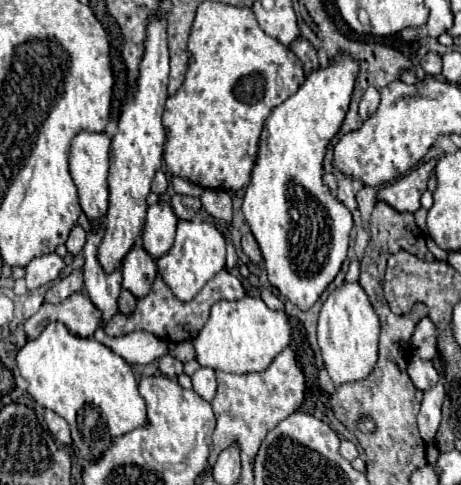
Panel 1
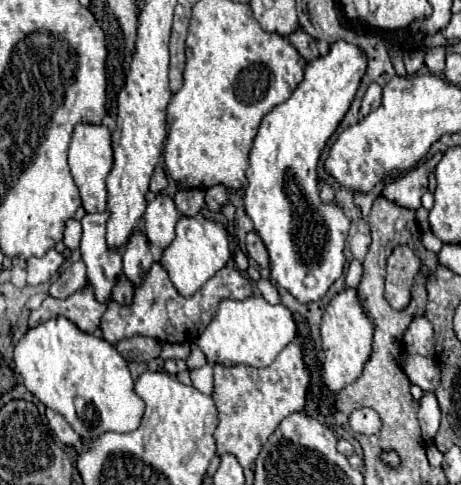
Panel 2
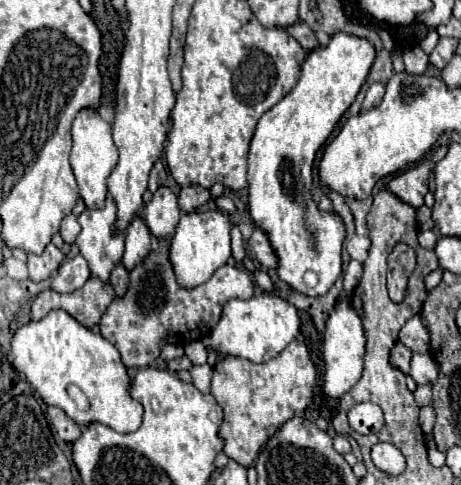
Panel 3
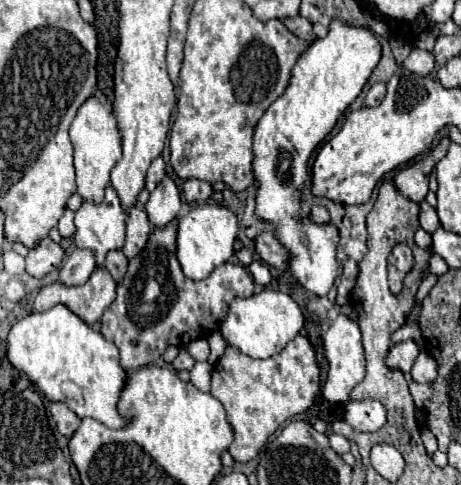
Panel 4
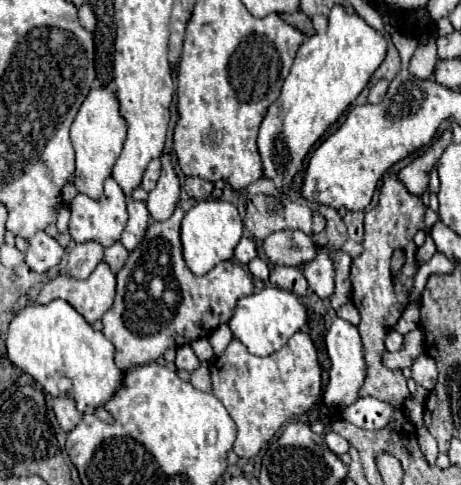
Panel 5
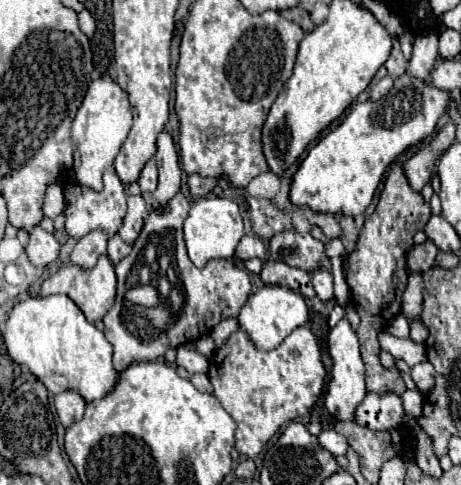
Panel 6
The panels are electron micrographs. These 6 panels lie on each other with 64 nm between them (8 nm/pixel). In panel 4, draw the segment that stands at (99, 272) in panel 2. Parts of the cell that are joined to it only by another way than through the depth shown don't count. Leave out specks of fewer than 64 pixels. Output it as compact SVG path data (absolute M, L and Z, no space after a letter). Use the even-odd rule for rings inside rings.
M112 186L106 188L106 198L102 204L84 202L76 212L74 224L74 242L78 248L88 248L94 252L96 268L104 268L104 260L110 250L120 250L124 246L126 216Z

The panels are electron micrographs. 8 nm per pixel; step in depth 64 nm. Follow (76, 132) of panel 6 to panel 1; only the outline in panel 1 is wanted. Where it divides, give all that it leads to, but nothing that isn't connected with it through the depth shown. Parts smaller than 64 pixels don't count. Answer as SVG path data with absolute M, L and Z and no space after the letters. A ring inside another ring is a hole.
M80 132L72 142L70 174L78 188L82 212L90 220L102 220L108 212L108 154L110 154L110 138L106 134Z

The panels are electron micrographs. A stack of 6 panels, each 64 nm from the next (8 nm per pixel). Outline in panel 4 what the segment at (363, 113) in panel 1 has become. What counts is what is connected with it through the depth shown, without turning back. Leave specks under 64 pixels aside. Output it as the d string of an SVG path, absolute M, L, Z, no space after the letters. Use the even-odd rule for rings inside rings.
M376 82L368 94L366 94L366 106L378 106L386 96L386 84L384 82Z

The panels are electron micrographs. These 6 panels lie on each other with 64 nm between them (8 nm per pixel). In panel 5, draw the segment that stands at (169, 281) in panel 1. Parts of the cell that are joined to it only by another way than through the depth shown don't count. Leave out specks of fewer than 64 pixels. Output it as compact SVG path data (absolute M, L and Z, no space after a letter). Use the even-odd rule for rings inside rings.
M202 200L196 206L192 206L182 218L182 228L180 228L182 256L190 272L196 276L204 276L218 262L230 260L234 256L234 248L242 236L242 230L244 230L244 224L238 216L236 206L232 206L230 202Z

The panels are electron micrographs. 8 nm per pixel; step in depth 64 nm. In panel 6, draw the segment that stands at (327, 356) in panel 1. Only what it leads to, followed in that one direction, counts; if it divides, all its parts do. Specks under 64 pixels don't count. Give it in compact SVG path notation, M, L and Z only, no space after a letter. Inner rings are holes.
M342 318L328 334L328 352L332 356L332 380L328 384L324 406L330 414L334 414L338 420L352 420L352 412L356 404L366 396L366 384L364 384L364 362L360 356L360 344L356 332L350 328L350 322Z

